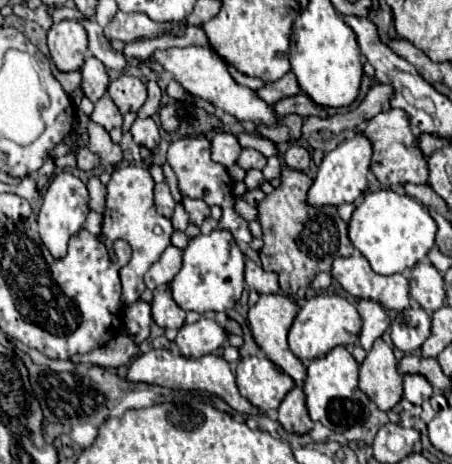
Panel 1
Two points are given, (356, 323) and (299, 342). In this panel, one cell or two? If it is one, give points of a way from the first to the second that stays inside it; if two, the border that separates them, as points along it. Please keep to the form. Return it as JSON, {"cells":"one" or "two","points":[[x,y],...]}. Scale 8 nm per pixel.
{"cells":"one","points":[[337,325],[317,340],[304,340]]}

